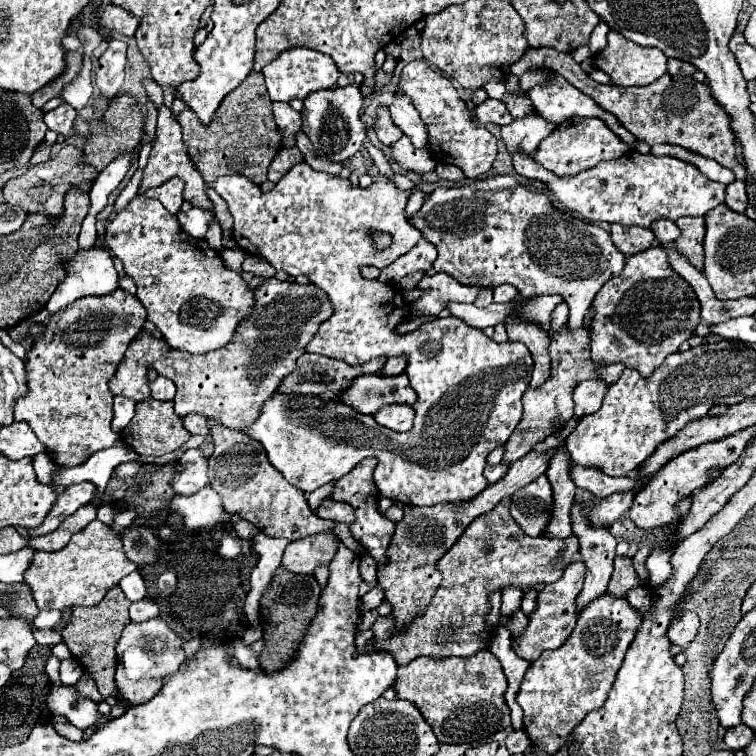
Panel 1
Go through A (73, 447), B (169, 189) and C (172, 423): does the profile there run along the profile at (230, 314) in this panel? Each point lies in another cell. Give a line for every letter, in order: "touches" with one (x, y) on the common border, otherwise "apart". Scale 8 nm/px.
A: touches (142, 306)
B: touches (160, 202)
C: apart

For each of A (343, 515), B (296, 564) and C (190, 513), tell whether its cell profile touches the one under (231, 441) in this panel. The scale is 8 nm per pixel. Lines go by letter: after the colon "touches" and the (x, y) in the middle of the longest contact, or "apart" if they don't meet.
A: touches (324, 518)
B: touches (312, 535)
C: touches (221, 500)

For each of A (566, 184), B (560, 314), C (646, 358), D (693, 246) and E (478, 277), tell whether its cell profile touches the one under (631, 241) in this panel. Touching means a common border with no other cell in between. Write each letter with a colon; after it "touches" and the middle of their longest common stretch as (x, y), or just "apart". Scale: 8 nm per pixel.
A: touches (630, 224)
B: apart
C: touches (642, 251)
D: apart
E: touches (616, 246)

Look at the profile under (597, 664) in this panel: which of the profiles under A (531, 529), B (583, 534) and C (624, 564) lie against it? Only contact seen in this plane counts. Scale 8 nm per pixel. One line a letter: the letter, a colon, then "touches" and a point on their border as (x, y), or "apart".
A: apart
B: touches (593, 600)
C: touches (615, 596)

